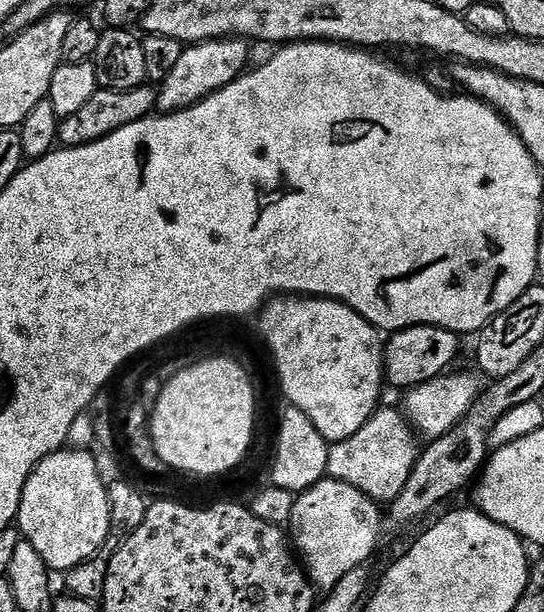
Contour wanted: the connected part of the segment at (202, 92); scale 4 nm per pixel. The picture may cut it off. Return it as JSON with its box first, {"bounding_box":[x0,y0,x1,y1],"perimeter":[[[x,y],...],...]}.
{"bounding_box":[156,39,249,113],"perimeter":[[[221,39],[219,41],[202,41],[189,44],[182,51],[182,56],[174,71],[159,82],[156,95],[156,109],[160,113],[177,113],[196,105],[202,99],[222,91],[249,68],[249,42],[244,39]]]}

